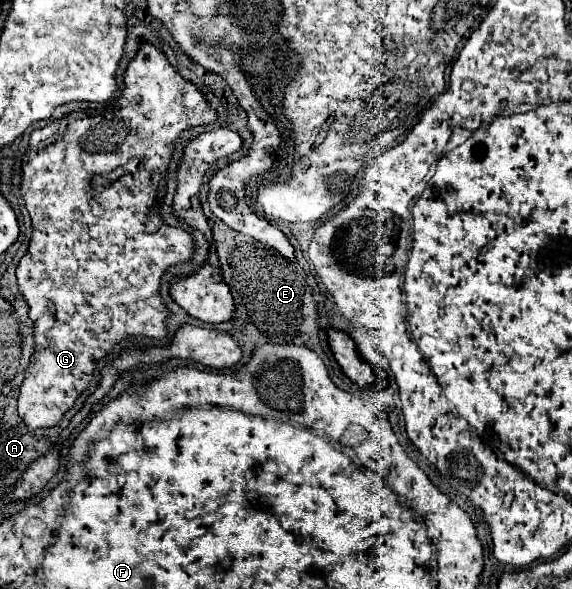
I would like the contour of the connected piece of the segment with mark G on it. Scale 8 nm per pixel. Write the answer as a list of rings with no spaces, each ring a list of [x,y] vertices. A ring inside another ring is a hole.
[[[143,43],[139,53],[135,55],[135,59],[129,63],[127,73],[125,73],[125,89],[121,93],[121,97],[117,97],[109,107],[103,107],[101,113],[97,117],[91,119],[83,119],[83,123],[79,123],[81,127],[81,137],[77,133],[73,135],[57,135],[57,139],[51,143],[51,147],[43,147],[43,145],[33,145],[25,159],[23,159],[23,171],[21,171],[21,195],[25,201],[25,207],[31,215],[31,225],[33,225],[33,233],[31,233],[31,241],[29,241],[29,249],[27,253],[21,257],[19,267],[17,267],[17,283],[19,283],[19,291],[23,293],[23,299],[29,305],[29,319],[33,321],[35,329],[33,329],[33,339],[35,339],[35,353],[29,361],[29,367],[25,371],[25,379],[17,397],[19,403],[19,415],[27,427],[29,433],[35,433],[39,429],[51,429],[57,427],[59,421],[63,419],[63,415],[71,409],[71,405],[77,401],[77,397],[91,385],[93,379],[93,371],[97,369],[99,359],[107,357],[113,347],[121,341],[127,341],[131,337],[149,337],[149,339],[165,339],[167,337],[167,327],[165,321],[169,317],[169,309],[165,307],[161,295],[159,295],[159,287],[161,287],[161,275],[181,263],[181,261],[191,261],[195,255],[195,241],[193,235],[187,233],[185,229],[179,227],[171,227],[167,225],[161,215],[155,211],[155,191],[157,185],[153,181],[153,173],[161,173],[161,183],[165,185],[167,173],[169,173],[169,163],[173,157],[173,149],[175,149],[175,141],[179,139],[179,135],[187,129],[195,126],[209,125],[217,121],[217,111],[209,105],[209,101],[203,97],[203,93],[187,79],[183,79],[169,63],[167,55],[163,49],[159,49],[153,43]],[[131,159],[139,159],[137,161],[137,169],[135,171],[127,171],[125,165]]]

